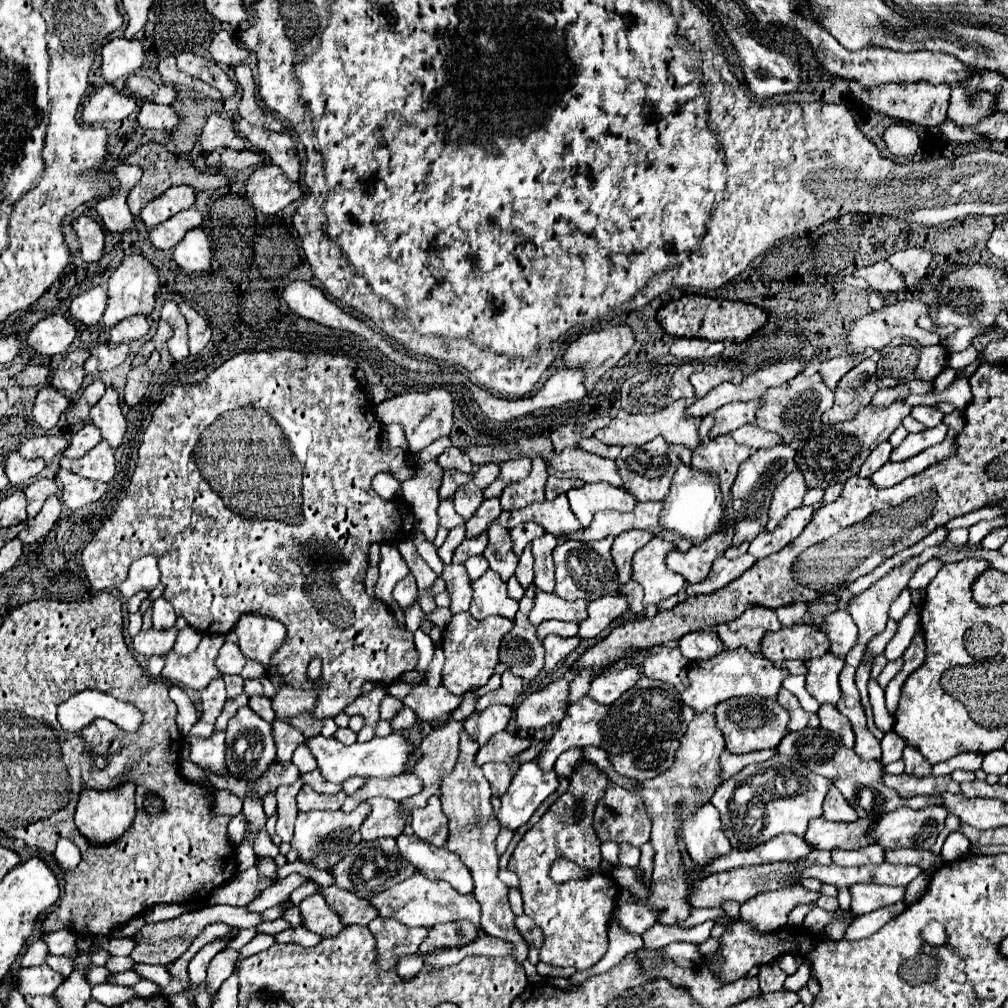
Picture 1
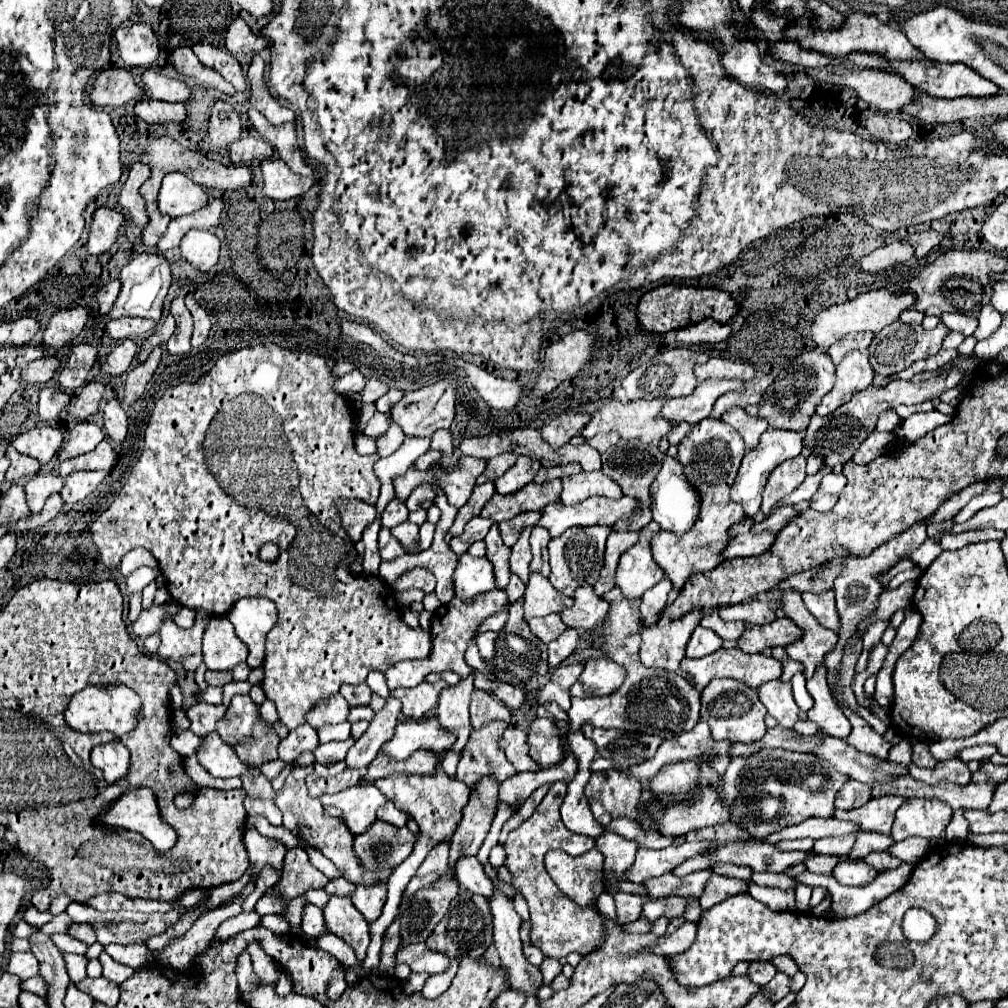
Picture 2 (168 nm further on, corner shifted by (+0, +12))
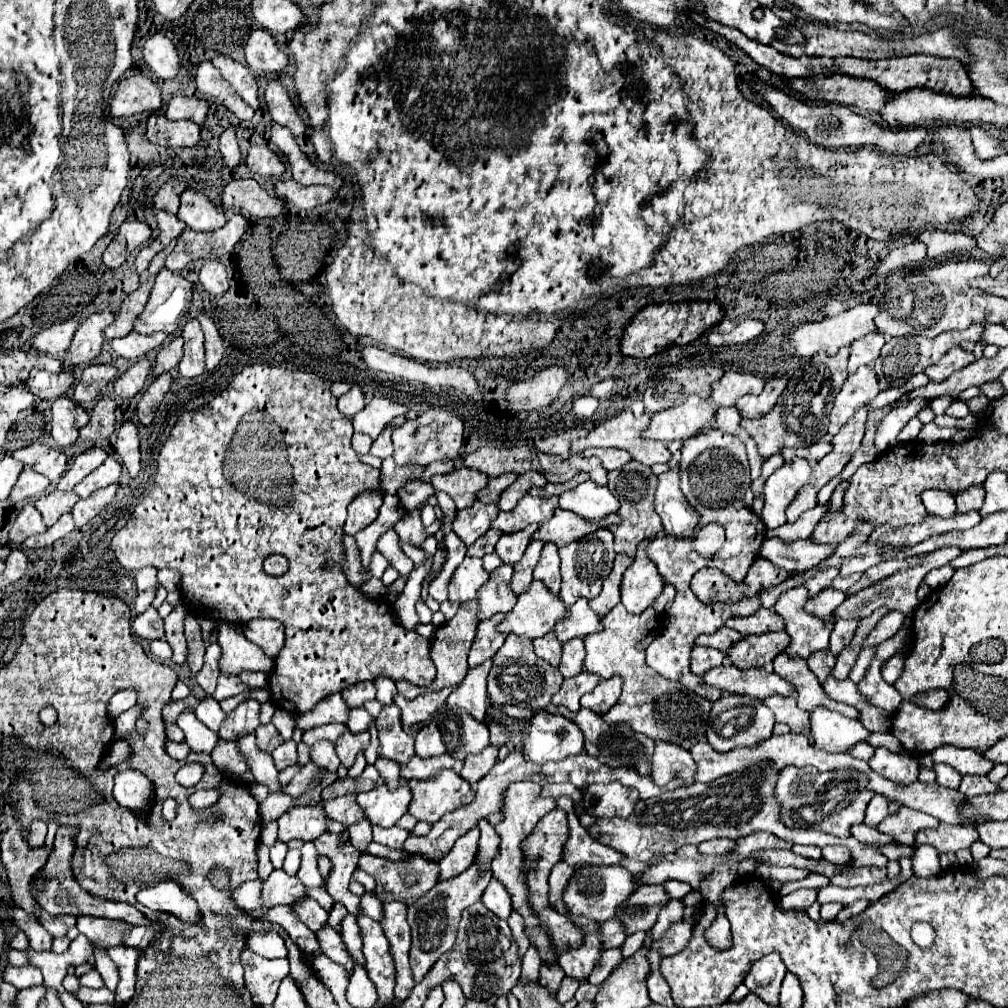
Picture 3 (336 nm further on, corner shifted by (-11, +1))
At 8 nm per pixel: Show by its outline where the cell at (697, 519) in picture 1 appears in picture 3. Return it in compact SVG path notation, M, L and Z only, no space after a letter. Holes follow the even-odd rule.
M678 471L662 473L658 481L656 513L662 517L664 533L678 539L692 537L696 525L700 523L700 513L682 495Z

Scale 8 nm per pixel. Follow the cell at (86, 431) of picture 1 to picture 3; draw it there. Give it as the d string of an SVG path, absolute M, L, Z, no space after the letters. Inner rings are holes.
M90 447L82 455L76 457L74 465L62 475L60 483L56 485L60 491L72 491L76 483L80 483L88 473L92 473L96 467L100 467L106 461L108 453L102 447Z

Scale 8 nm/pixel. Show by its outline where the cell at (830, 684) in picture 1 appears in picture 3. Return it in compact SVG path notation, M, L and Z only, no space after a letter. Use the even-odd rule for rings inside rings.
M796 587L778 599L774 609L786 621L786 633L792 637L788 655L808 659L816 651L826 651L830 647L832 623L824 623L804 611L804 601L808 599L806 587Z

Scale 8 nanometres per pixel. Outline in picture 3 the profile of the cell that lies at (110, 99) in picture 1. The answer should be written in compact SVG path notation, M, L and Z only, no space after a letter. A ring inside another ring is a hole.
M132 75L118 83L112 99L112 117L130 117L138 113L154 113L162 107L158 85L144 77Z

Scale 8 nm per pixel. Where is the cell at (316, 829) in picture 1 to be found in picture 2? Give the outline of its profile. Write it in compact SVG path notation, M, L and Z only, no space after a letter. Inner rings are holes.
M357 784L353 788L345 788L345 792L321 796L323 806L333 804L345 812L345 822L353 834L365 832L365 828L377 820L377 808L387 802L389 798L373 784Z

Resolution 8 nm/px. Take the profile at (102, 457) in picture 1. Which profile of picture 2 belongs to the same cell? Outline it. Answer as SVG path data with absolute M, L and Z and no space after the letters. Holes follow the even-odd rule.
M103 440L103 442L99 442L99 446L93 452L61 462L61 478L67 478L75 470L105 470L105 472L109 472L115 464L115 458L117 458L117 454L111 448L109 440Z

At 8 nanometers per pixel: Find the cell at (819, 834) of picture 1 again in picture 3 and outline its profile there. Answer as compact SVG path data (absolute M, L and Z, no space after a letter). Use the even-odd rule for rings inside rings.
M900 807L894 815L888 815L882 819L876 829L890 835L898 845L914 845L914 835L920 829L932 829L938 827L938 819L924 813L916 811L910 807Z

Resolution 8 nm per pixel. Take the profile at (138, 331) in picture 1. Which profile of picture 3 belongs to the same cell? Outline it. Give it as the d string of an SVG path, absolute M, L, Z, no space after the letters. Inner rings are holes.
M136 331L124 335L124 337L118 337L118 339L112 339L110 345L112 349L120 355L120 357L126 357L126 359L138 359L142 355L146 355L150 349L156 349L160 347L164 341L166 341L166 333L152 333L152 335L140 335Z

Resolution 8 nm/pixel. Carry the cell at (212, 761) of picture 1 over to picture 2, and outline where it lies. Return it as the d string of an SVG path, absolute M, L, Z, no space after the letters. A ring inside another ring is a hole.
M197 702L187 710L187 716L191 720L191 732L197 736L205 736L215 730L217 722L225 716L225 706L223 704L205 704Z

